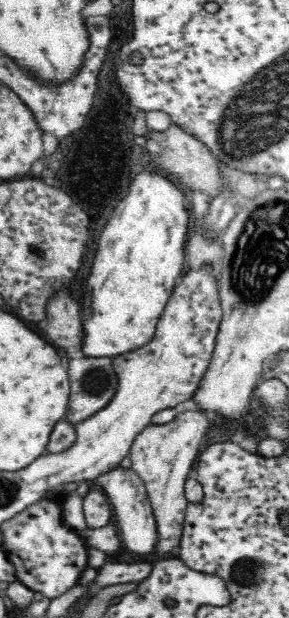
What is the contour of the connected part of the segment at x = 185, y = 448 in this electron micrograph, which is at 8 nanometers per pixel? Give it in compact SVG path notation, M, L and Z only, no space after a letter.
M187 411L179 414L169 423L149 424L137 435L130 447L131 469L135 470L146 487L157 522L158 544L153 555L165 555L165 553L171 553L175 547L179 547L188 506L184 485L197 461L202 445L201 439L207 431L207 423L209 423L209 417L205 412Z

